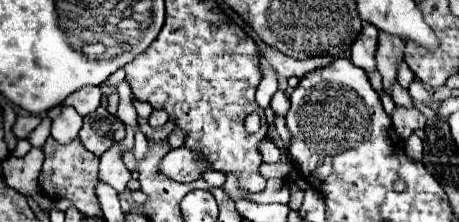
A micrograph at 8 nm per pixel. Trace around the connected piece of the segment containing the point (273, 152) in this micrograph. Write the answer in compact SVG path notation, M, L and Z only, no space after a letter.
M262 140L262 144L258 148L262 152L262 160L264 162L278 162L280 156L282 156L282 152L270 140Z

